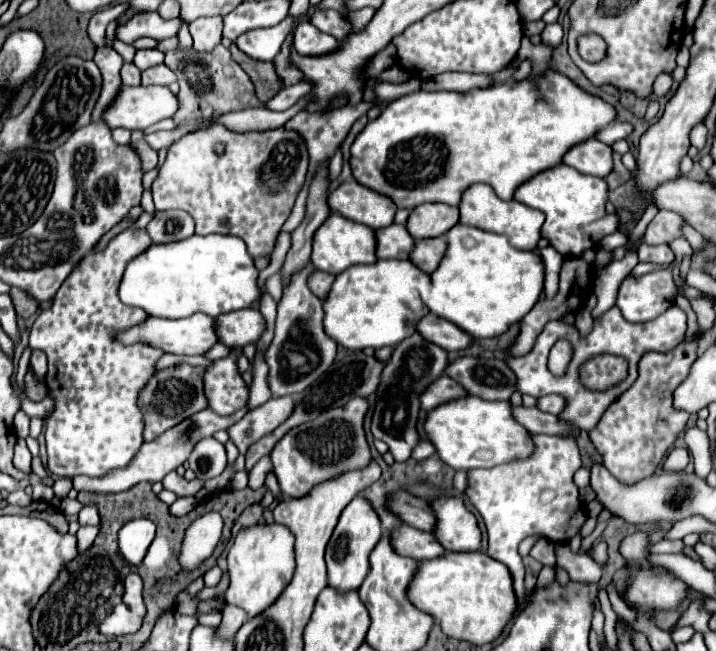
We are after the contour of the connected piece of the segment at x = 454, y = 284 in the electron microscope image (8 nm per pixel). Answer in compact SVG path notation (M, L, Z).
M455 224L445 234L447 240L447 252L443 260L439 262L439 268L431 272L431 286L423 294L423 304L437 316L453 322L463 332L467 332L473 338L491 338L503 334L511 324L517 324L539 300L543 292L543 262L537 254L511 248L509 240L503 234L485 232L473 226Z

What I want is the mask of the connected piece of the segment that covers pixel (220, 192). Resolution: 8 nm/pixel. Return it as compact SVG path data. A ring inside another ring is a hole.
M213 124L207 128L199 128L181 140L177 140L159 170L159 176L153 182L153 202L155 210L171 210L179 208L193 216L195 228L199 236L207 234L227 234L227 236L239 236L253 258L269 256L275 248L277 234L285 220L289 218L295 198L299 190L303 188L305 176L309 170L309 152L307 144L301 138L299 132L287 130L285 126L263 130L263 132L233 132L225 128L223 124ZM217 142L223 142L225 154L217 156L213 152L213 146Z

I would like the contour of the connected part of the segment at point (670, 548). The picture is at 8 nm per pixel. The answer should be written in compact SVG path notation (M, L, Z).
M661 540L657 544L651 544L651 552L681 552L683 542L681 540Z

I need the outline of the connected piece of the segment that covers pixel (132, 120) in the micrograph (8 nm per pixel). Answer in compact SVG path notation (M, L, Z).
M121 86L115 102L101 114L107 128L145 130L177 112L177 96L165 86Z

